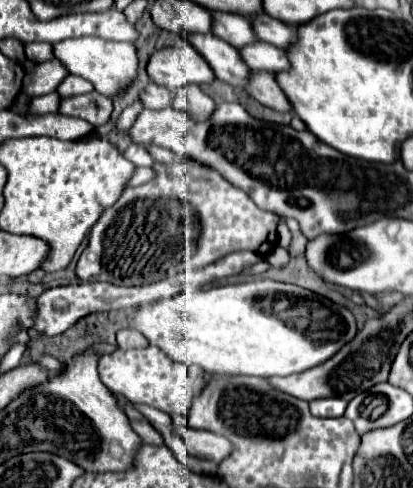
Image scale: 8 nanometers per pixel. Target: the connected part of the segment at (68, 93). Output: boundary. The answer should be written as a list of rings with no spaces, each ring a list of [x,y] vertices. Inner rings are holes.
[[[67,75],[63,85],[57,87],[57,93],[61,97],[73,97],[73,95],[79,95],[79,93],[89,93],[89,91],[93,91],[93,85],[75,77],[75,75]]]

